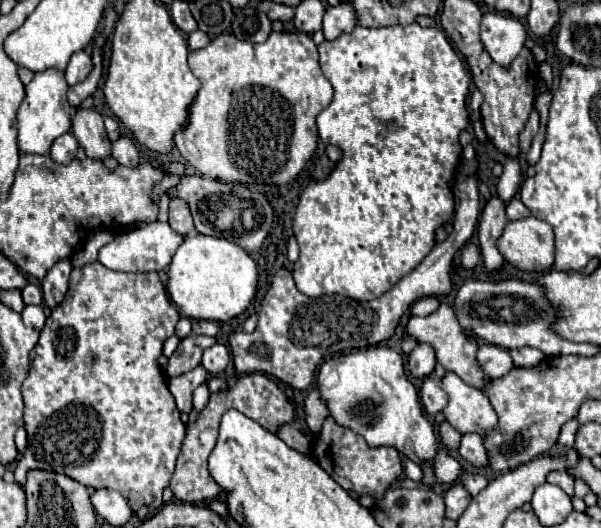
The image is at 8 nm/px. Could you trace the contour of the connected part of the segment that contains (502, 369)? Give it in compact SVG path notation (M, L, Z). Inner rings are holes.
M479 344L477 362L479 362L479 368L483 370L485 378L491 378L491 380L505 376L513 368L513 360L511 360L509 352L499 346L491 346L491 344Z

